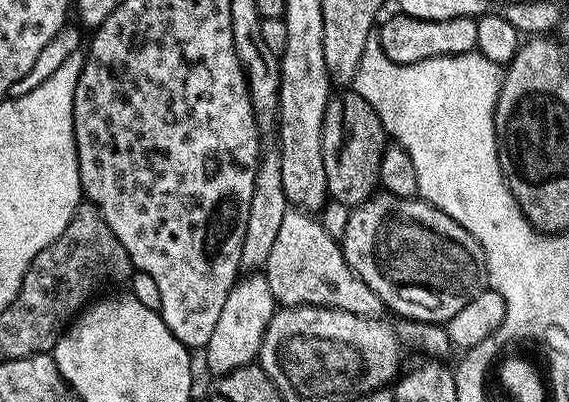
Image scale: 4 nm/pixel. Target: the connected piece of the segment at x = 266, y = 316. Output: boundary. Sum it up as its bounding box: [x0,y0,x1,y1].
[204,272,276,375]

